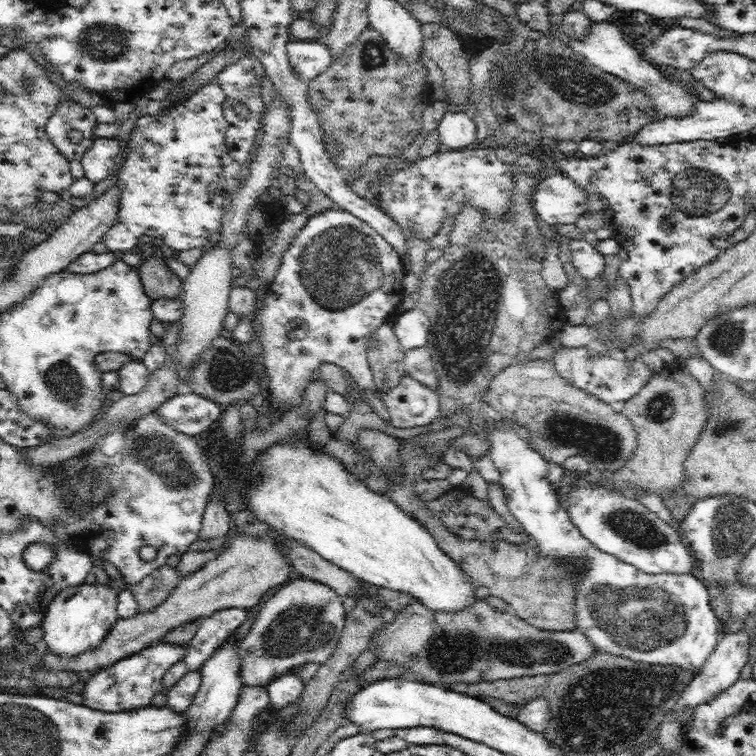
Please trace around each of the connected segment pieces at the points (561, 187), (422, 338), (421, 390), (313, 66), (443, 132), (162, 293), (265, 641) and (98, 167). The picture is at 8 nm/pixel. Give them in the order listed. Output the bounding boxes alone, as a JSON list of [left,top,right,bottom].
[[533,168,588,225],[394,306,430,351],[381,375,439,426],[287,40,333,82],[438,112,477,151],[137,256,183,301],[238,575,347,687],[80,80,243,255]]

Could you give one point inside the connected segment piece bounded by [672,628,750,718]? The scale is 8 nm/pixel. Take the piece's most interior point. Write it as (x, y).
(722, 669)

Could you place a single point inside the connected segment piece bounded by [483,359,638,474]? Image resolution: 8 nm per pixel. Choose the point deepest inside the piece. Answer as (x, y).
(560, 421)

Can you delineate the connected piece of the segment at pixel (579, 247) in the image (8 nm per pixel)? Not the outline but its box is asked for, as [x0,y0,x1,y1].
[568,240,604,281]

